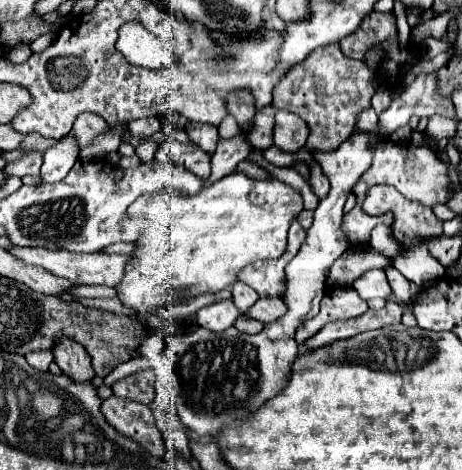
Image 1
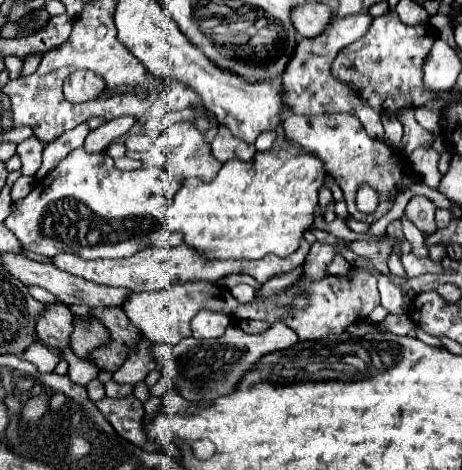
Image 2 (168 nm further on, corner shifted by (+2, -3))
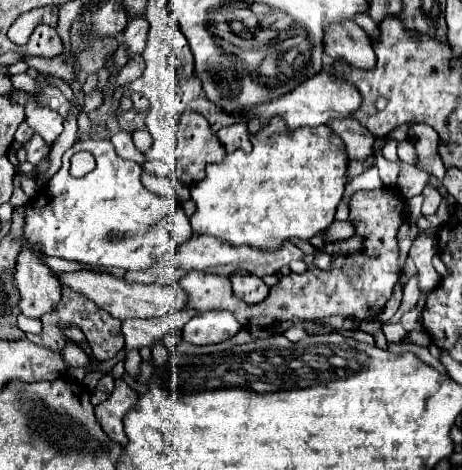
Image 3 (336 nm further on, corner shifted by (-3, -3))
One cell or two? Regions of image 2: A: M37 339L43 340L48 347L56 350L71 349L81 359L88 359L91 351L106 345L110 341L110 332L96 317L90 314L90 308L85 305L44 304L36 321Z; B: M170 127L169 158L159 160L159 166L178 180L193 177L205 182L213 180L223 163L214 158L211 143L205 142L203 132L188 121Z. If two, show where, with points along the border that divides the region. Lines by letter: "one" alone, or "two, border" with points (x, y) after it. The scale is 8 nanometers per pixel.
A: two, border (68, 305), (68, 310), (72, 316), (72, 330), (68, 335), (67, 343), (70, 348)
B: one

